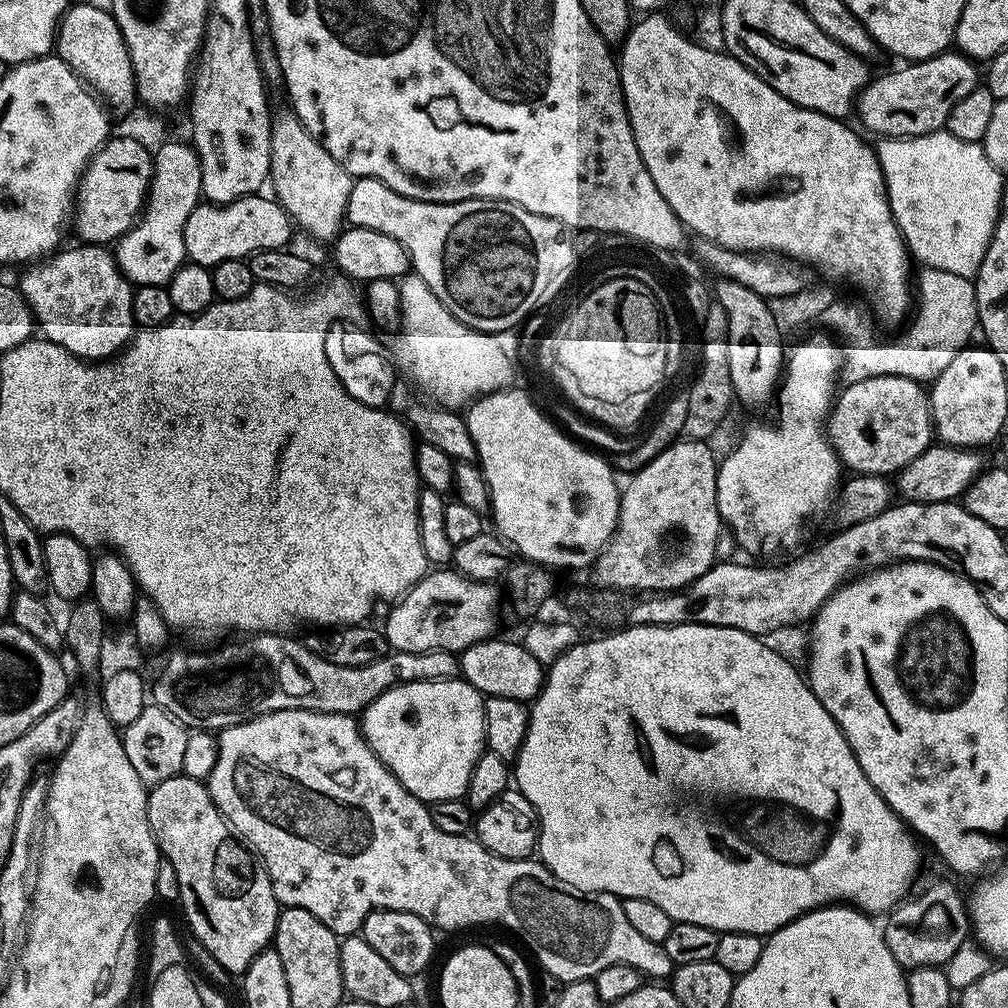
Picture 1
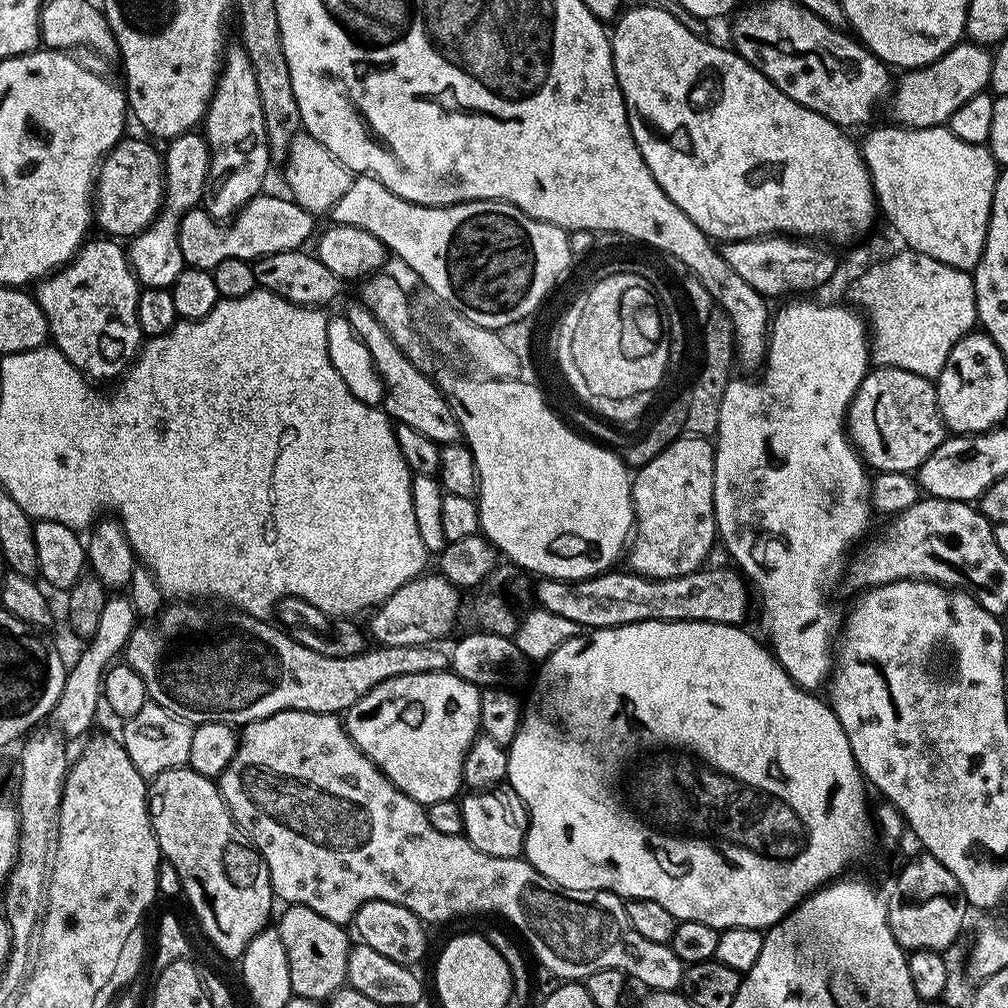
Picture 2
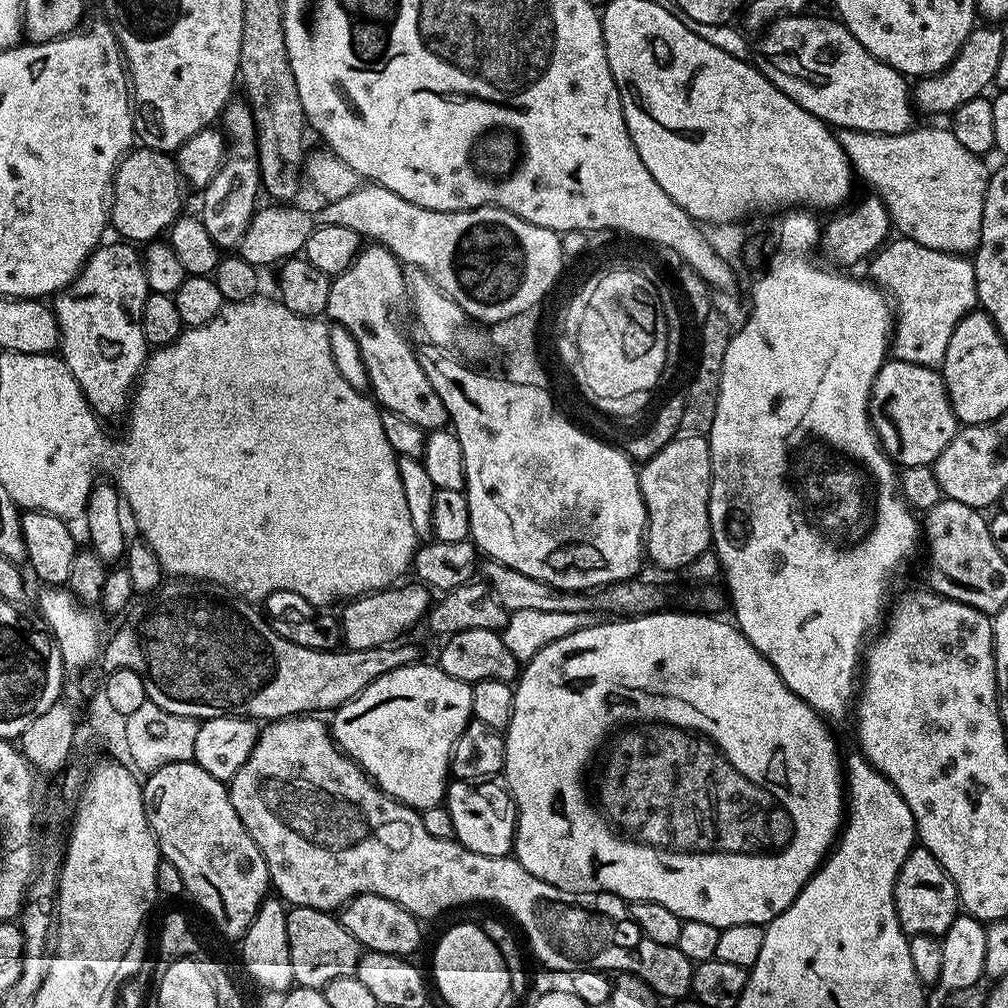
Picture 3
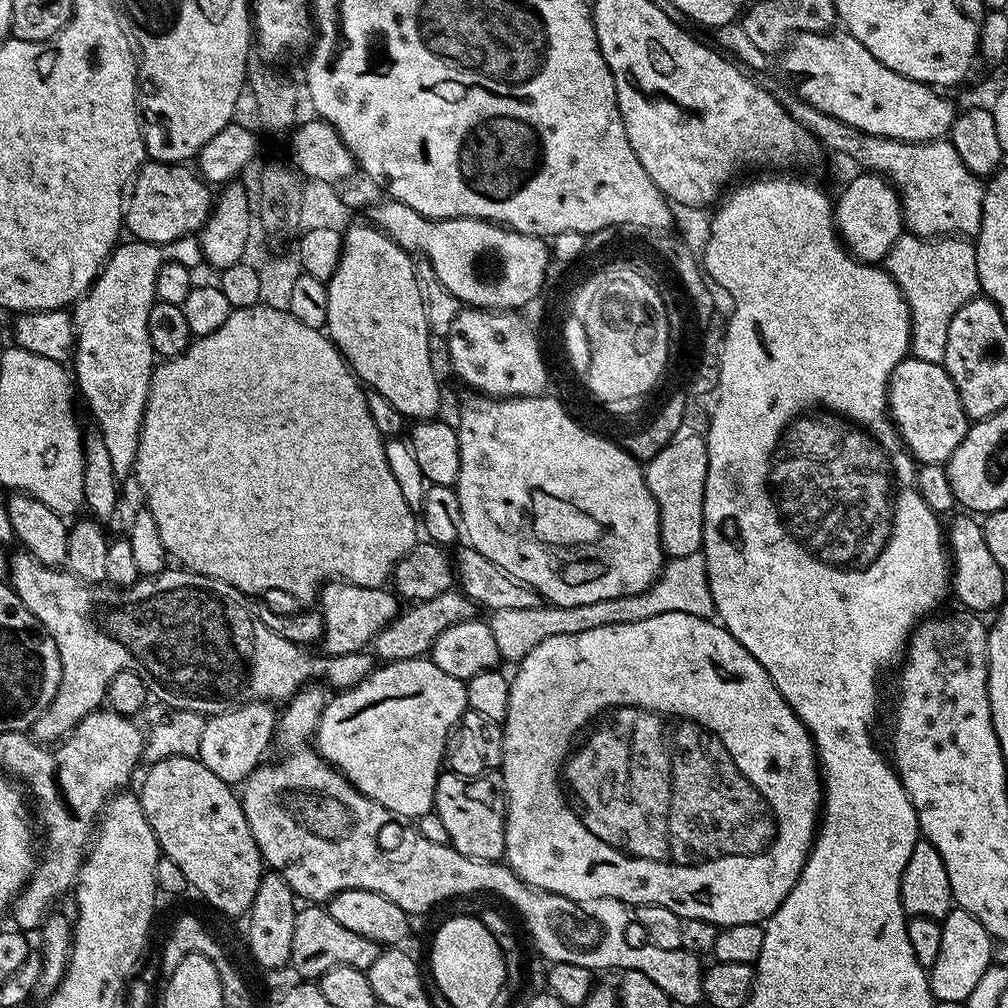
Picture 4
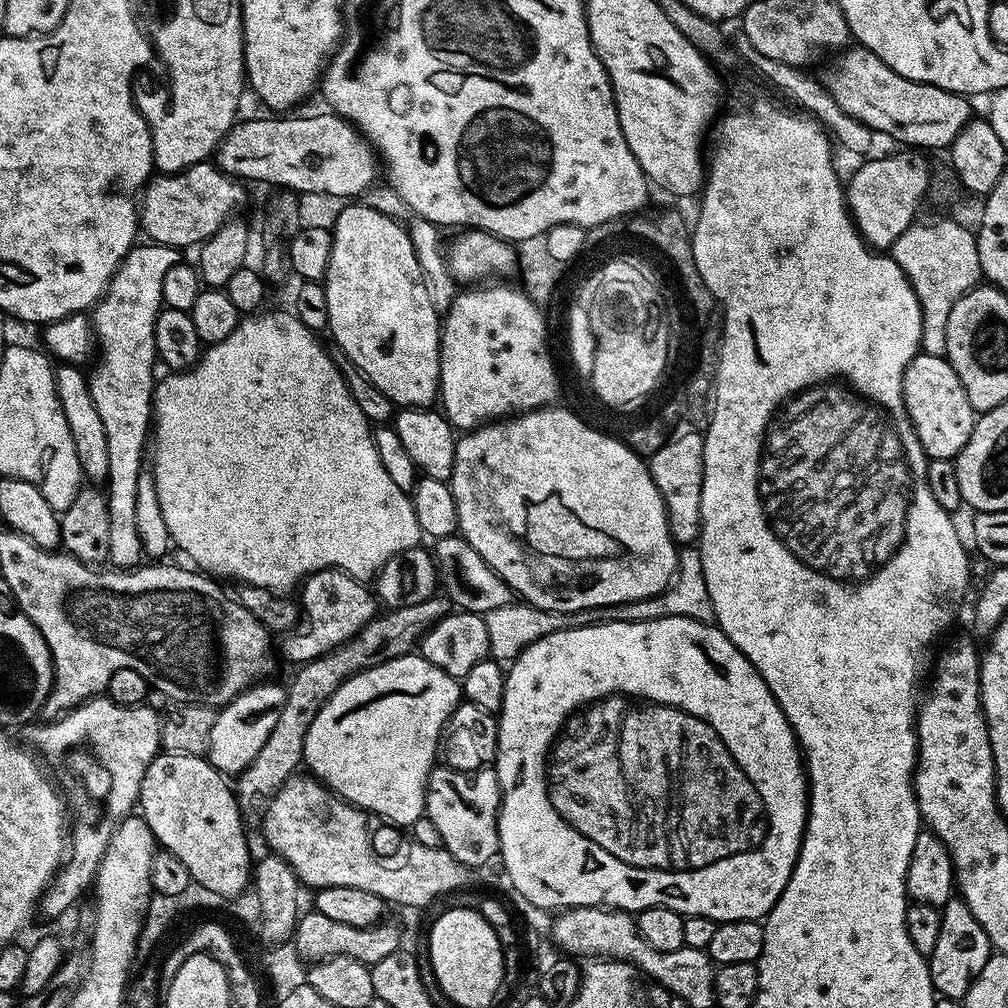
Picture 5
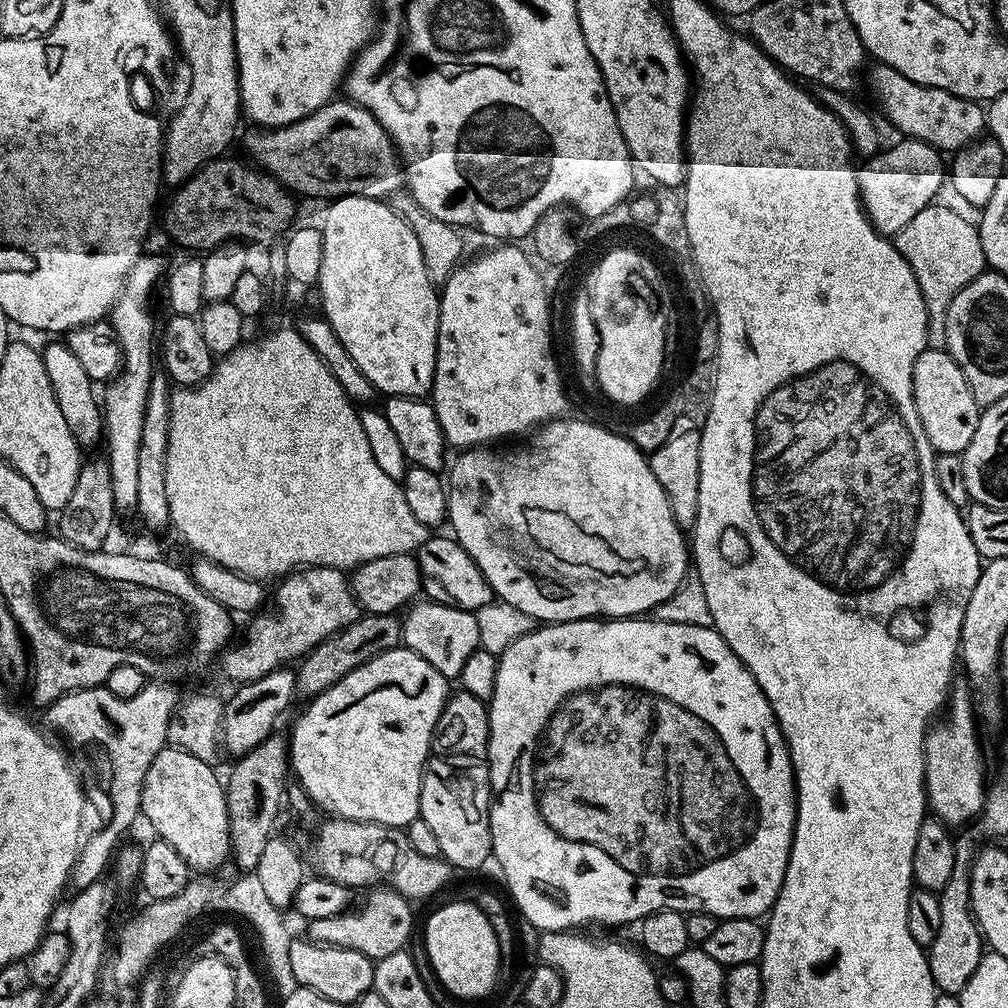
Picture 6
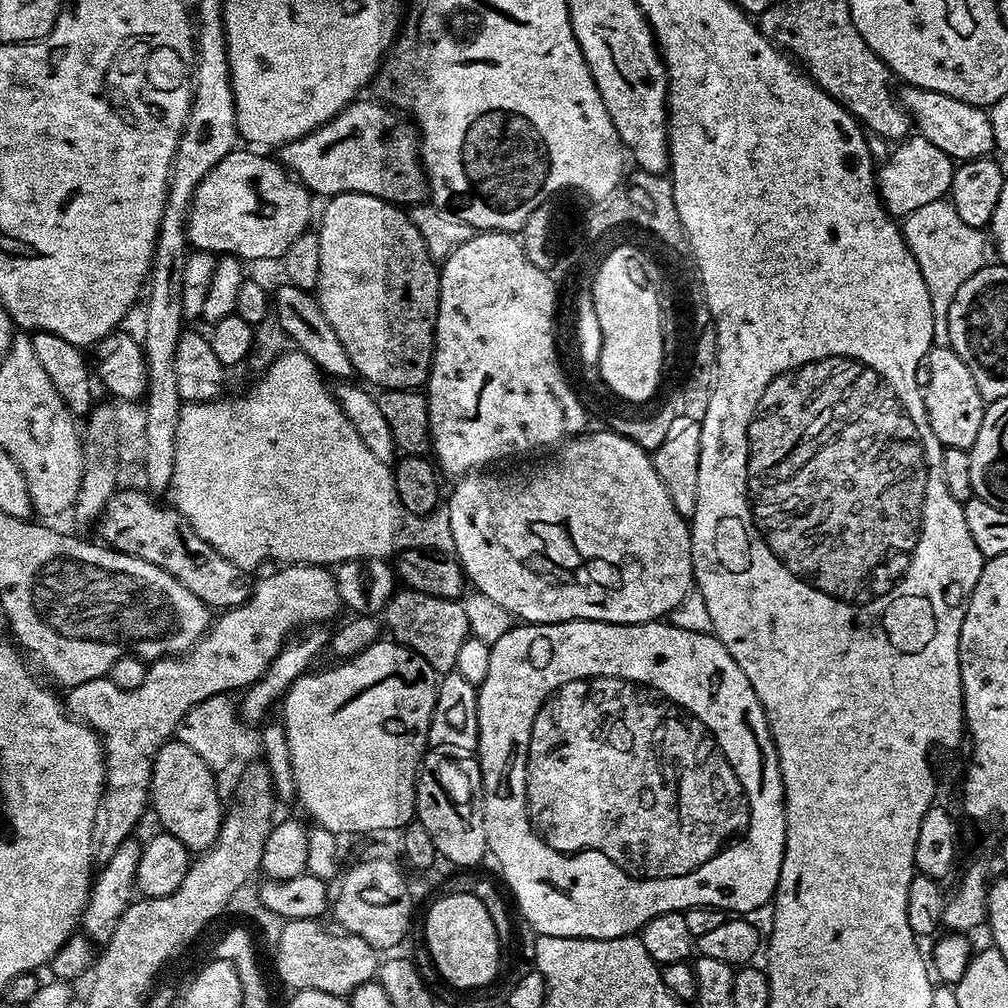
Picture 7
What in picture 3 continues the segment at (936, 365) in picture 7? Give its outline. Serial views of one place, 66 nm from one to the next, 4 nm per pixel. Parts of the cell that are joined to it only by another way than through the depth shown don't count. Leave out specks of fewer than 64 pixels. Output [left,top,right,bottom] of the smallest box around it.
[870,358,958,468]

